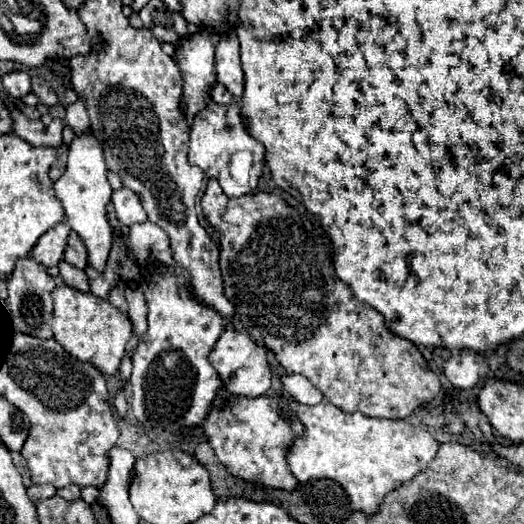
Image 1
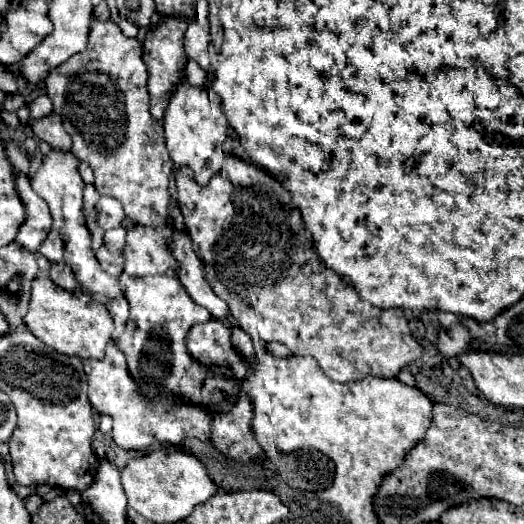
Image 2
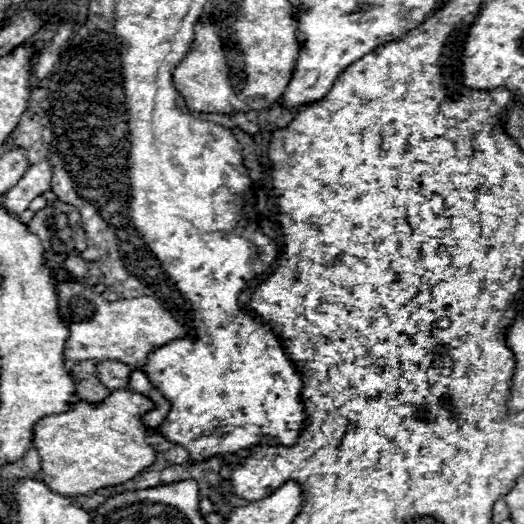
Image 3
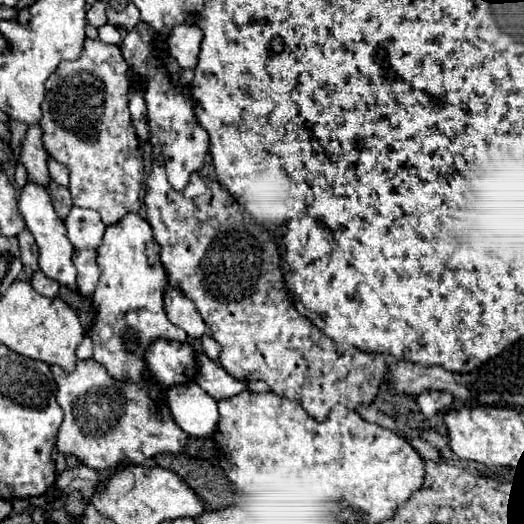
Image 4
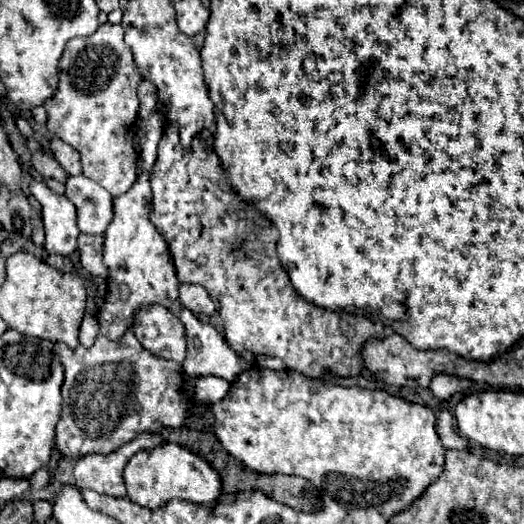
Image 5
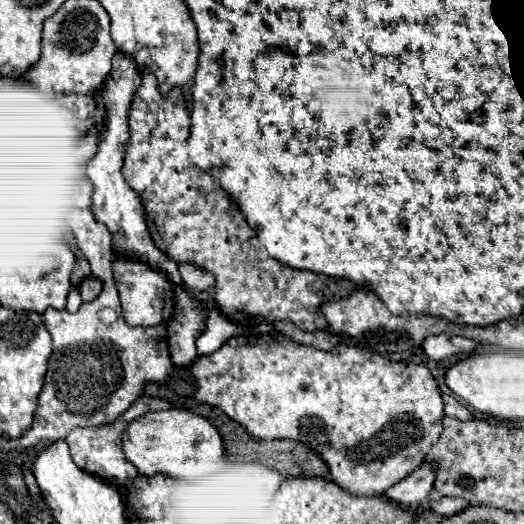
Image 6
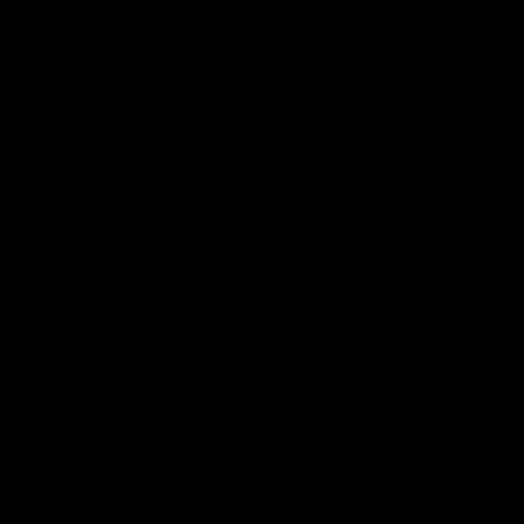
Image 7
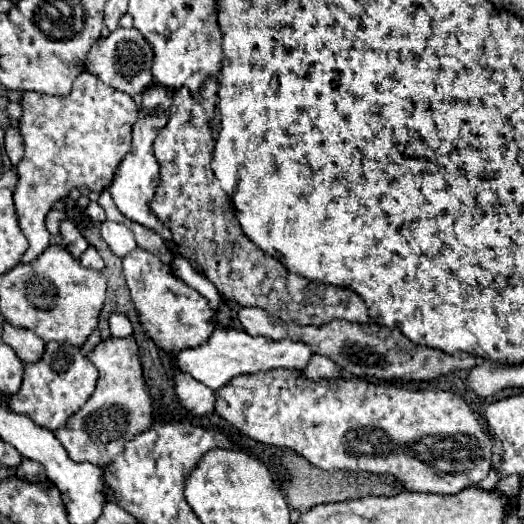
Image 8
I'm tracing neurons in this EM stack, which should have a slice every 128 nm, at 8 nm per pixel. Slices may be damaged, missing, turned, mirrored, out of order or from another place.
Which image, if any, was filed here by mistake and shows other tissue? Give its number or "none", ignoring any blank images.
3

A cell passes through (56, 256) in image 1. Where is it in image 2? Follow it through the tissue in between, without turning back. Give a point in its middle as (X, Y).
(32, 234)

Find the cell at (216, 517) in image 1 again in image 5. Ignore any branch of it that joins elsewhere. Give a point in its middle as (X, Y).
(369, 454)

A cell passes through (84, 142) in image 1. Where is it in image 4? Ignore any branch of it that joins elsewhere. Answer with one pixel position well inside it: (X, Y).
(55, 251)

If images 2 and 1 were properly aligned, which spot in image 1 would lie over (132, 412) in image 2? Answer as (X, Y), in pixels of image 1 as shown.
(146, 420)

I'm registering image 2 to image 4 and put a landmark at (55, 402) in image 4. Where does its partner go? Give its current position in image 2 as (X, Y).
(83, 394)

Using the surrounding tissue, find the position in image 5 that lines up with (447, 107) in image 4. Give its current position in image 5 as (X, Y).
(453, 84)

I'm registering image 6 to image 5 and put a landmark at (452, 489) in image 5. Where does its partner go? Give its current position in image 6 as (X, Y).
(442, 447)

